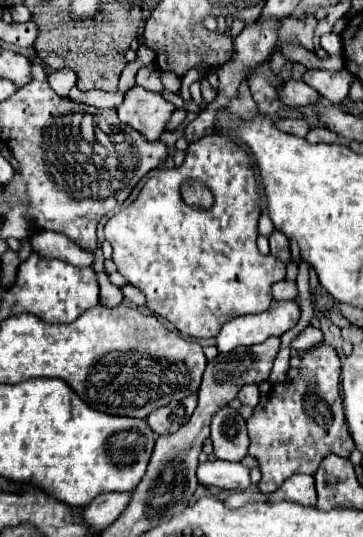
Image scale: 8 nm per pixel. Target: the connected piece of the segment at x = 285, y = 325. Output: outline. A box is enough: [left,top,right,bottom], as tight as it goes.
[215,301,301,353]

